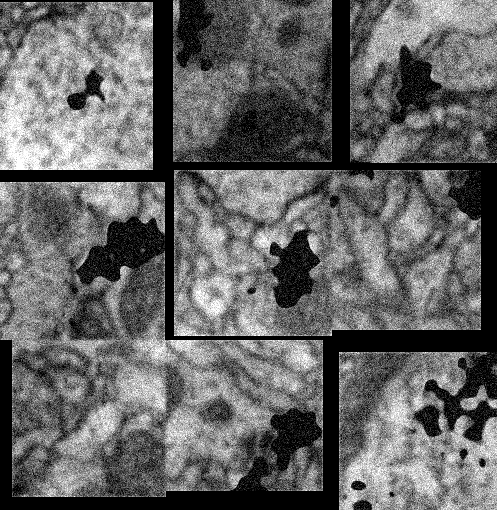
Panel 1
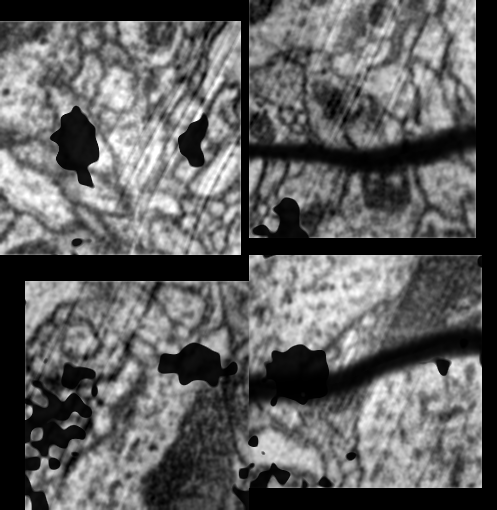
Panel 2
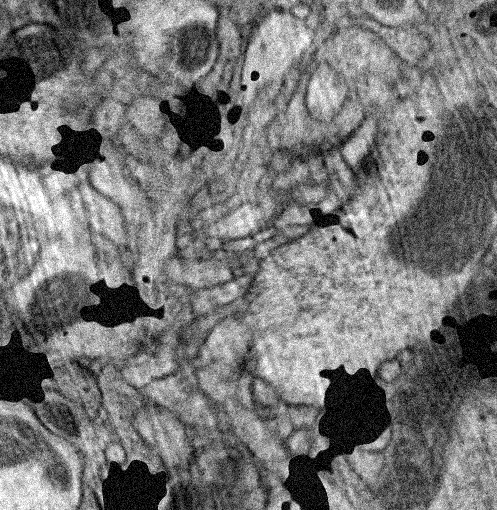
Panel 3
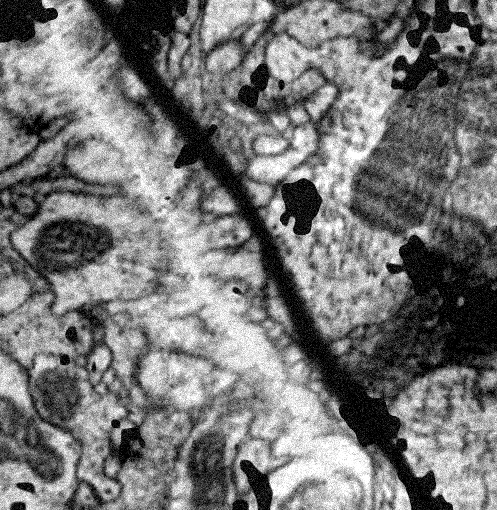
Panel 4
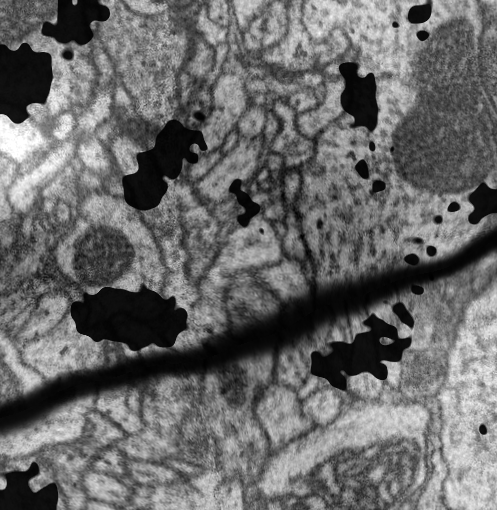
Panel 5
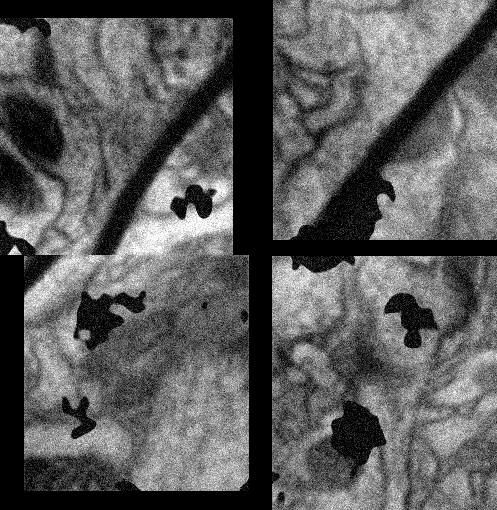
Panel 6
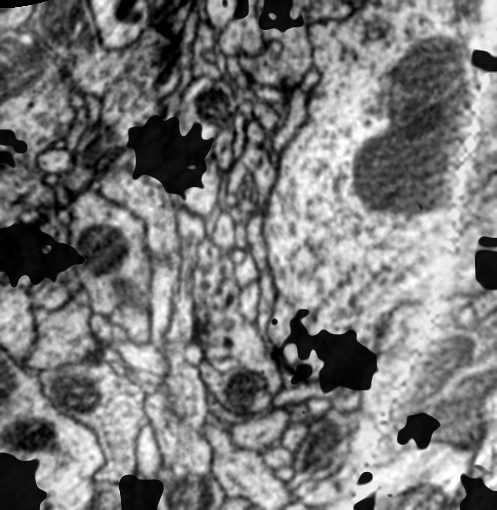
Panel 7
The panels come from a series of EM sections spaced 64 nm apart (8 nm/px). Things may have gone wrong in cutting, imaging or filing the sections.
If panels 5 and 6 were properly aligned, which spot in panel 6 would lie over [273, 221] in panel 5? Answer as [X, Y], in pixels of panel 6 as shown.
[475, 485]

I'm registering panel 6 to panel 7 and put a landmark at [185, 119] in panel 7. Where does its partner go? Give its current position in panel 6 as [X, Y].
[453, 378]

